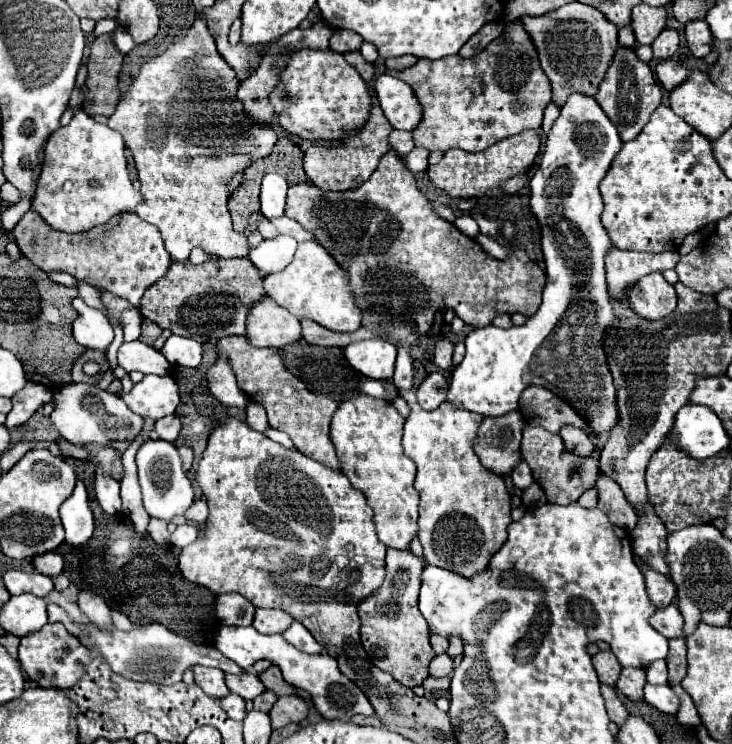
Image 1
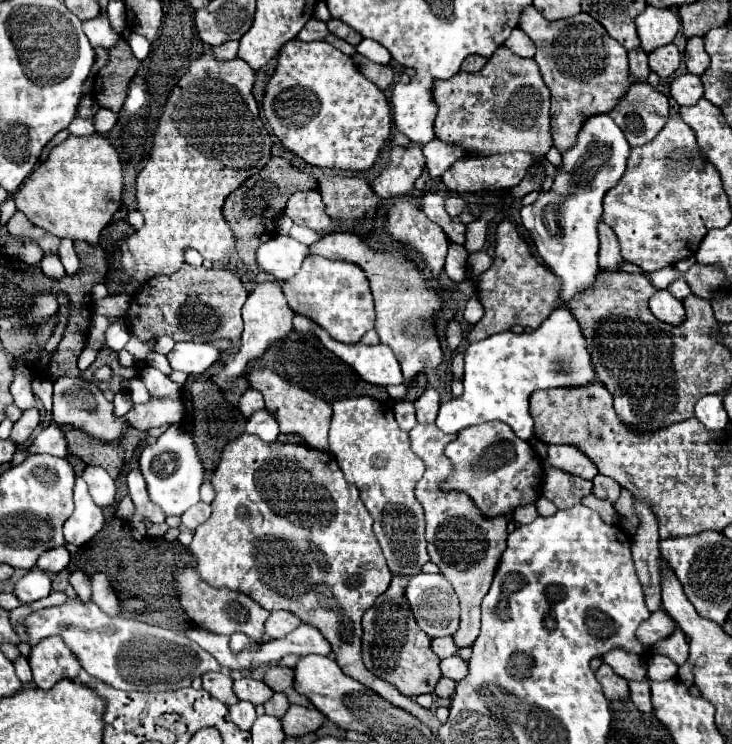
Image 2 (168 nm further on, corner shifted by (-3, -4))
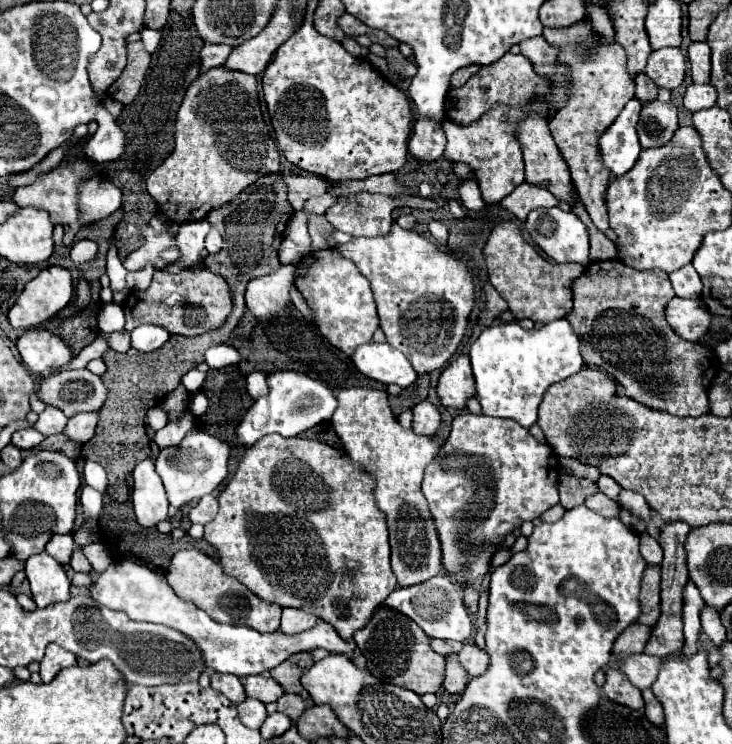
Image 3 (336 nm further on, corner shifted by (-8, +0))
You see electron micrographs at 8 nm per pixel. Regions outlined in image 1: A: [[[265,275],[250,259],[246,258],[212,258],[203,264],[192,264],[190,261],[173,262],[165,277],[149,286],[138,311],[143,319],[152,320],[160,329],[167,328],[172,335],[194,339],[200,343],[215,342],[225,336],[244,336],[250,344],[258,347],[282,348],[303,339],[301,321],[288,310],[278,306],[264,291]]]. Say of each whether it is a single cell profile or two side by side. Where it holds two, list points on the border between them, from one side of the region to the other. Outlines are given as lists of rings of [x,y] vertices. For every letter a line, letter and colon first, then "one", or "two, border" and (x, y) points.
A: two, border (266, 295), (249, 309), (244, 323), (245, 334)

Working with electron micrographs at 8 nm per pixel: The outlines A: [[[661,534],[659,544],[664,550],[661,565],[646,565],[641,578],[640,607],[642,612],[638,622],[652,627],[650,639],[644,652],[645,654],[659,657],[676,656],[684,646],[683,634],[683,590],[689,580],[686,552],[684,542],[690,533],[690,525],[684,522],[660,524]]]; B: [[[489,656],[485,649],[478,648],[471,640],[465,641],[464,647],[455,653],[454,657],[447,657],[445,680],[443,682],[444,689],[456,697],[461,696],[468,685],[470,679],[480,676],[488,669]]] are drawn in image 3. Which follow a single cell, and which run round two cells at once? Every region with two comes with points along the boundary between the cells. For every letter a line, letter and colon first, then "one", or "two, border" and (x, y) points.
A: two, border (661, 565), (660, 612), (658, 619), (652, 627)
B: two, border (454, 657), (462, 668), (469, 679)

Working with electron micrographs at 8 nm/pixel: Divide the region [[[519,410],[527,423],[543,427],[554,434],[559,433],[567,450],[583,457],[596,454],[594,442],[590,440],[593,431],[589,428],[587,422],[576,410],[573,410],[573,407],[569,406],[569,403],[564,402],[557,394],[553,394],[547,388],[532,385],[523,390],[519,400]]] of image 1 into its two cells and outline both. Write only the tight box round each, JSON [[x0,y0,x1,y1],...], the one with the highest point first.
[[519,385,593,435],[559,424,596,457]]

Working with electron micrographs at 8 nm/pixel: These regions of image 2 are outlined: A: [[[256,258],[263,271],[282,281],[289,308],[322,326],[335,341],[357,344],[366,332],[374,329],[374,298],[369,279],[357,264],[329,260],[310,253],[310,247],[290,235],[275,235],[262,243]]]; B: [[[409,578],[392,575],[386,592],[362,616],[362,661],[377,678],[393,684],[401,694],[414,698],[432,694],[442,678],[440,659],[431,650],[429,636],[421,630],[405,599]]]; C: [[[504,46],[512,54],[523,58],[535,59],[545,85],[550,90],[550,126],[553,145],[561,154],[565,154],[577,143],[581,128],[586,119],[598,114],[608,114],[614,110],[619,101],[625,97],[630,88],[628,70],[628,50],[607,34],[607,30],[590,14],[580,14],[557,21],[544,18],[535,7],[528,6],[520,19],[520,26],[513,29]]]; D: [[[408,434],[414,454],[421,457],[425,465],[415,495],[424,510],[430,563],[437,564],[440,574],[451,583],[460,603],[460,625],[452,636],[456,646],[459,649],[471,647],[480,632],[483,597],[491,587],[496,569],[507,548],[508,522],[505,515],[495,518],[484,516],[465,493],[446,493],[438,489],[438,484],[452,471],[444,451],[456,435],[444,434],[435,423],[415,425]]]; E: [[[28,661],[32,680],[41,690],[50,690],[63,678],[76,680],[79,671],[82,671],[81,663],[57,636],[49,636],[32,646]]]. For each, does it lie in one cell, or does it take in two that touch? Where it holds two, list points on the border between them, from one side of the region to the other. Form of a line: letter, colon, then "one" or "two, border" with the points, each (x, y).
A: two, border (309, 252), (302, 260), (300, 268), (291, 277), (282, 281)
B: one
C: two, border (520, 27), (534, 44), (534, 58)
D: one
E: one

